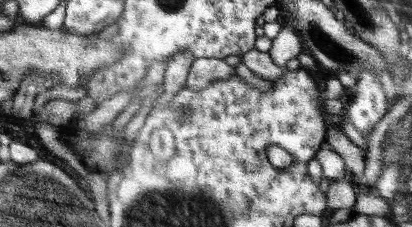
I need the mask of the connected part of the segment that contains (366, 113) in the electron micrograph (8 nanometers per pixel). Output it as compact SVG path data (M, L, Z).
M360 71L357 75L355 94L346 112L350 123L366 138L388 111L388 97L380 85L378 75L371 71Z

